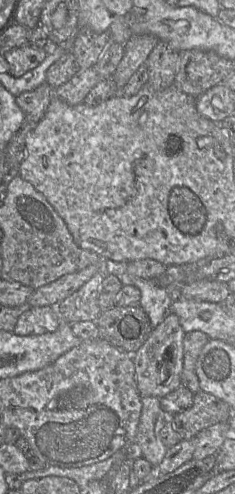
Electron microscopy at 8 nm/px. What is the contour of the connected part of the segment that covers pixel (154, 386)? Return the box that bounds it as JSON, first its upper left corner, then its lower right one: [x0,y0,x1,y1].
[133,313,185,397]

